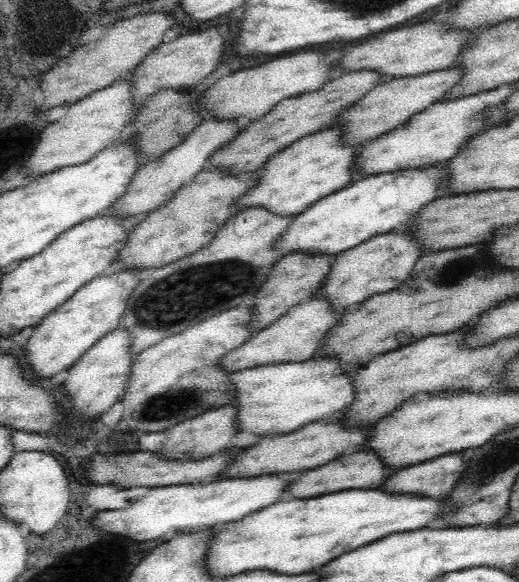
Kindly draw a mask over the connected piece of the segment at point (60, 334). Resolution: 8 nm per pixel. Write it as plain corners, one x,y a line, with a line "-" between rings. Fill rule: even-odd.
114,268
108,273
96,276
90,282
83,284
83,287
80,287
73,297
67,299
67,301
63,303
61,307
57,307
55,311
51,311
52,313
47,315
41,323
36,326
39,327
39,329
33,331
33,337
29,339
26,353
32,357
29,358
31,369
34,367
35,373
37,373
39,377
51,378
57,371
68,369
73,363
79,361
101,337
105,337
105,335
117,327
119,321
122,319
123,311
125,311
131,293
133,293
133,291
139,287
139,283
143,281
141,273
144,270
143,268

